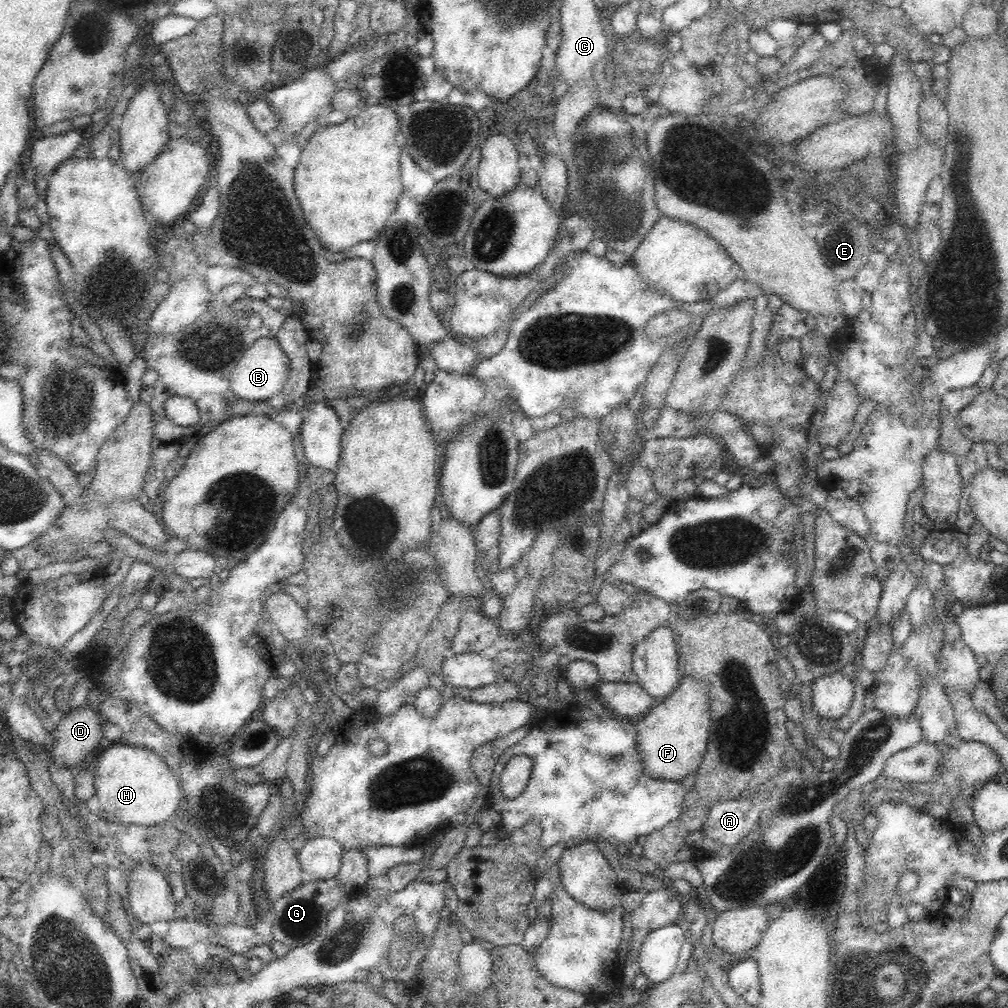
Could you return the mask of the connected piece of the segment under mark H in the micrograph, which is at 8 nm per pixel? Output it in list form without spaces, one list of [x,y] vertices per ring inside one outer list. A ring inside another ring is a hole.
[[[112,744],[102,754],[96,769],[94,789],[96,796],[108,814],[108,820],[122,824],[154,826],[170,820],[183,802],[179,780],[156,752],[126,744]]]

